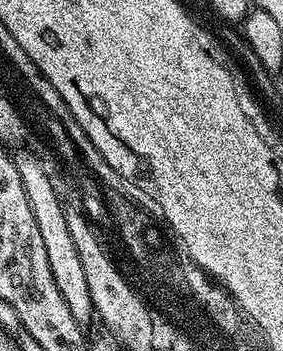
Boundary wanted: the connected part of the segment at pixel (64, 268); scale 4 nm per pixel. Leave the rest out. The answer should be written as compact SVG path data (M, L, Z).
M25 153L22 157L16 158L19 179L23 179L23 191L27 191L27 203L31 203L31 211L35 215L35 221L39 226L39 233L43 236L43 247L46 248L47 261L50 264L51 275L54 276L55 285L63 299L67 302L67 307L71 310L71 315L82 328L88 328L89 323L94 322L95 314L91 301L91 295L86 285L86 276L79 252L73 242L69 232L66 219L66 206L62 204L58 193L58 186L55 184L46 162L33 153Z

